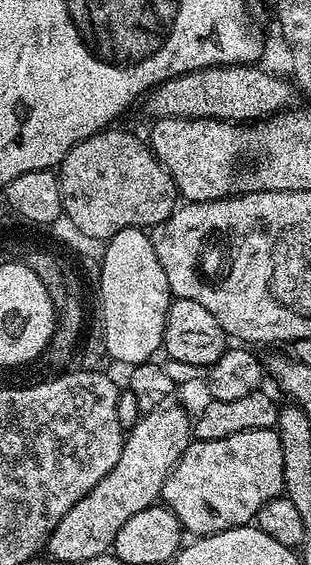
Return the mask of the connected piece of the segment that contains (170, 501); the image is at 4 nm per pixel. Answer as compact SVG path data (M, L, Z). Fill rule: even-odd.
M275 429L241 431L225 439L192 440L179 462L173 467L171 474L165 479L161 494L162 504L171 509L173 515L177 515L177 519L188 534L195 533L191 535L199 537L208 537L210 533L235 529L239 525L250 525L259 514L260 507L269 503L269 499L283 493L282 446Z

